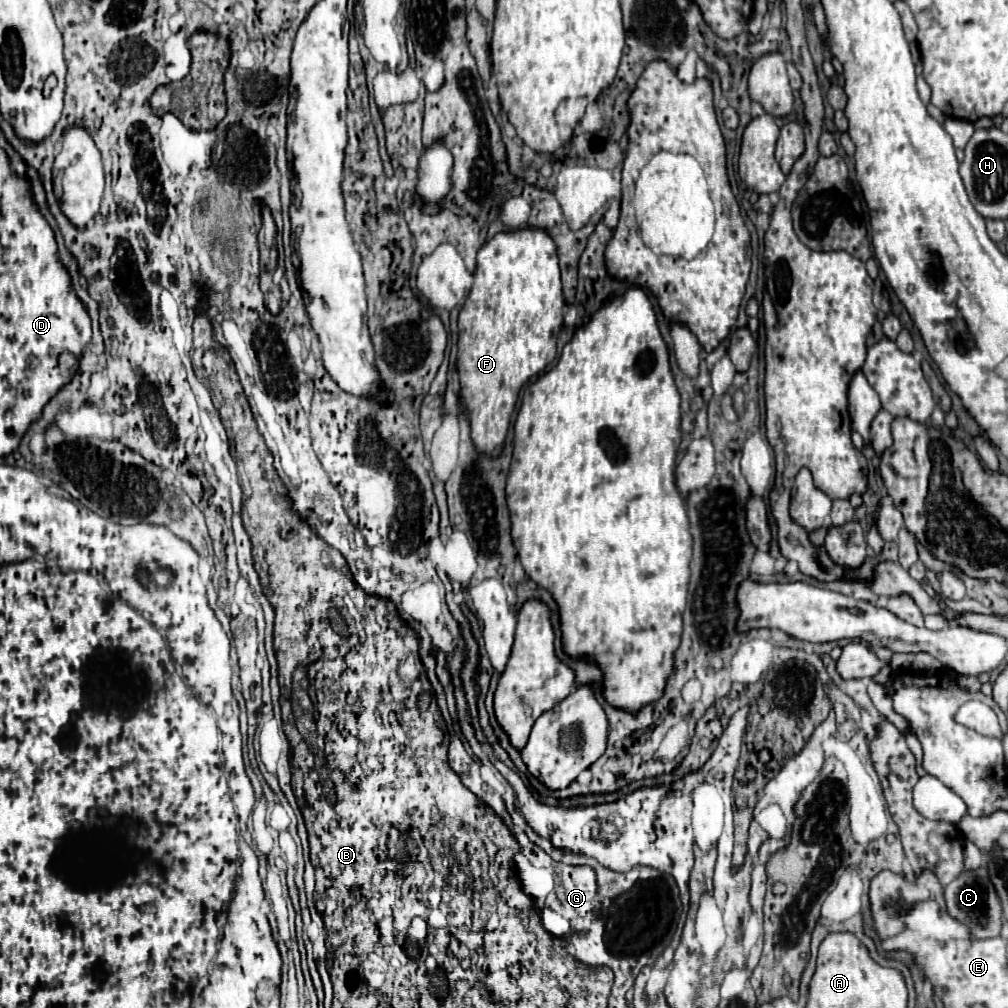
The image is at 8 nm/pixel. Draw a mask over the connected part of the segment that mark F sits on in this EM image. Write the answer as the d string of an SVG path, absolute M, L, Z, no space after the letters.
M530 225L526 229L500 231L478 251L474 285L458 315L458 377L470 417L470 435L478 451L488 455L502 451L520 387L532 375L544 371L556 357L556 335L562 327L564 303L558 249L554 249L554 241L542 229Z

